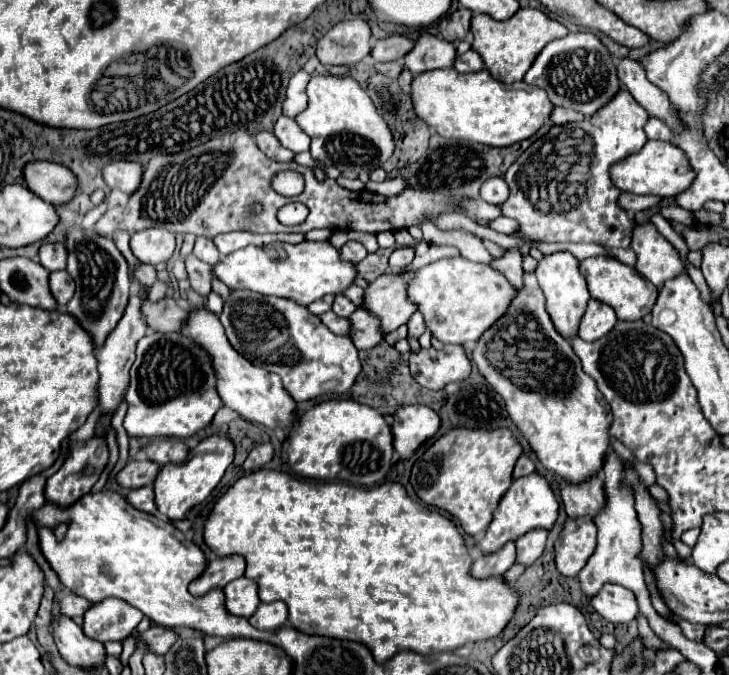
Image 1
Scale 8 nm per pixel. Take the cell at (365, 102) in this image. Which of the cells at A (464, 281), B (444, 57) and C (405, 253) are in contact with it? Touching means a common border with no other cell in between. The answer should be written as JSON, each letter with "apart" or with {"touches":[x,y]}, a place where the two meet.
{"A":"apart","B":"apart","C":"apart"}

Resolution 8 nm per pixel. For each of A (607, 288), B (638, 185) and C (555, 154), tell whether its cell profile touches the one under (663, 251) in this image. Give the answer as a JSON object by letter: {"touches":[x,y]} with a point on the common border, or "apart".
{"A":{"touches":[646,279]},"B":"apart","C":{"touches":[632,235]}}

